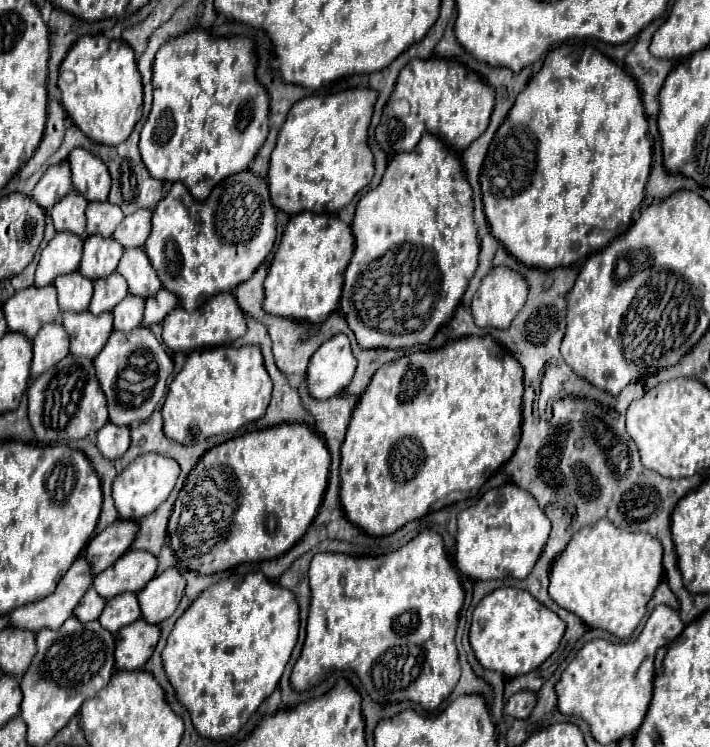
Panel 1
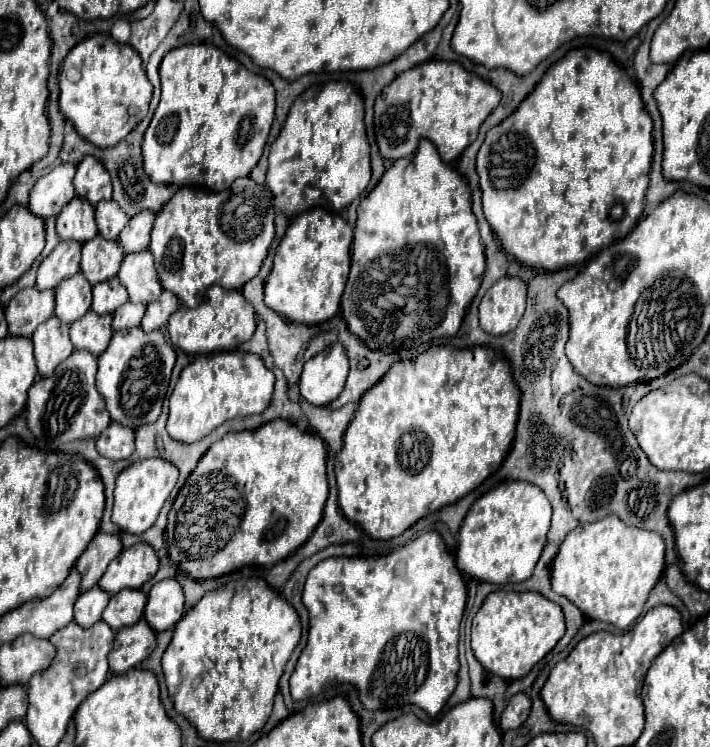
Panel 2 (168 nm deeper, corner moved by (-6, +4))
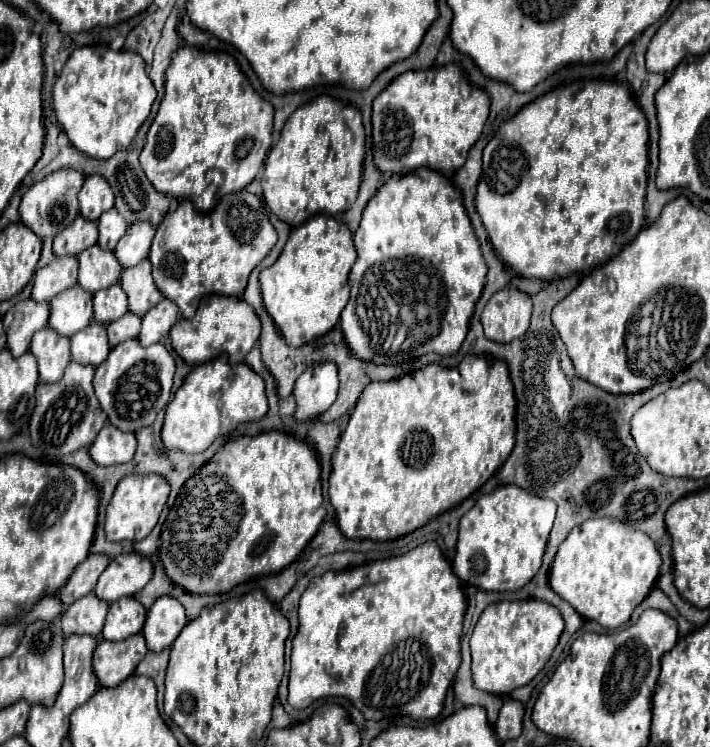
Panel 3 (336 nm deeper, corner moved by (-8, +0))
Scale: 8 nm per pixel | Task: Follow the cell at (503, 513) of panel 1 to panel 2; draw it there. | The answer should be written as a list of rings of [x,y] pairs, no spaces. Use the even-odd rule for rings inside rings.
[[[508,480],[486,492],[472,504],[460,528],[456,552],[460,572],[494,584],[528,580],[546,546],[550,516],[552,508],[544,492],[528,482]]]

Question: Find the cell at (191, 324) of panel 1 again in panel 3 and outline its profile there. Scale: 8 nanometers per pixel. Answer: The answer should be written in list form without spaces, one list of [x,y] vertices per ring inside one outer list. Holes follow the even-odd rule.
[[[206,296],[192,318],[178,320],[170,330],[174,352],[180,358],[184,358],[184,362],[190,366],[210,362],[218,356],[226,356],[230,364],[244,362],[246,354],[256,344],[258,336],[260,336],[258,316],[252,312],[252,308],[248,308],[248,304],[244,304],[244,300],[230,296]]]

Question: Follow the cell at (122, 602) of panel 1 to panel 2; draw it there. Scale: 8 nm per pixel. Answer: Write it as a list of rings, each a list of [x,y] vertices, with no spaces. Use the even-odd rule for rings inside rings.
[[[120,590],[110,598],[110,604],[106,606],[102,620],[110,624],[110,628],[120,630],[124,626],[136,624],[146,606],[146,594],[142,590]]]

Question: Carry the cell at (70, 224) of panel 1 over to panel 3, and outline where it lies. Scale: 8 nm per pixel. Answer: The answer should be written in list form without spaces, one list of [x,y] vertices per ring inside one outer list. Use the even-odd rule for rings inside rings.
[[[76,216],[76,220],[68,228],[64,228],[60,236],[54,238],[52,252],[54,256],[78,256],[82,250],[96,244],[96,240],[98,240],[96,222]]]

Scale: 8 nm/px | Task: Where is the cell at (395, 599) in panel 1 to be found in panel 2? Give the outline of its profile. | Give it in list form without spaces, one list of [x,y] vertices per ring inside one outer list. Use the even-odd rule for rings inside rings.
[[[430,530],[408,546],[380,558],[326,558],[304,584],[302,602],[310,612],[308,644],[302,650],[290,678],[294,700],[304,700],[322,690],[330,680],[358,686],[360,700],[368,710],[418,704],[436,716],[458,684],[458,630],[466,606],[466,586],[448,554],[442,536]]]

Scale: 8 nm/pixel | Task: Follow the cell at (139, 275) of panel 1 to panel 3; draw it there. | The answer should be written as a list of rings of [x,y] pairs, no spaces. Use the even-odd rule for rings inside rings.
[[[148,260],[124,270],[122,288],[128,296],[128,310],[138,316],[144,316],[154,304],[162,300],[162,292],[154,286]]]

